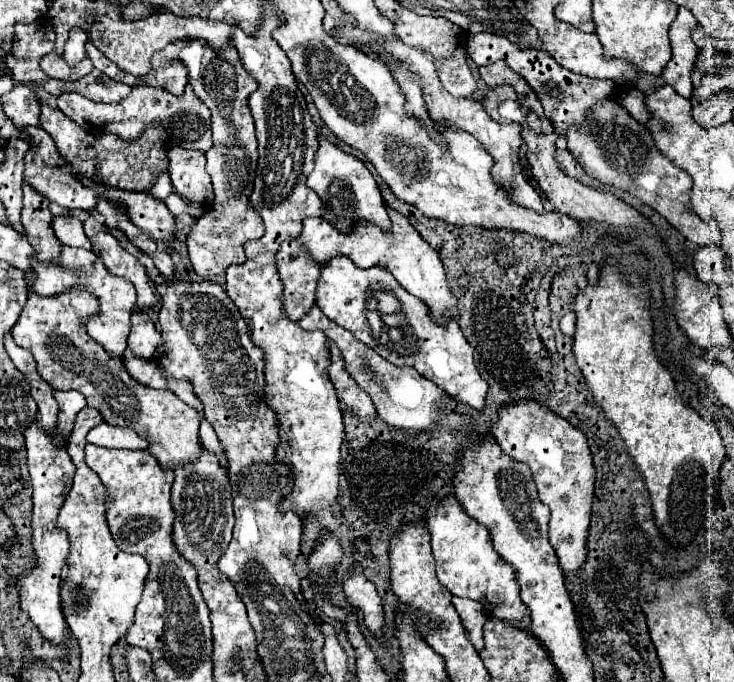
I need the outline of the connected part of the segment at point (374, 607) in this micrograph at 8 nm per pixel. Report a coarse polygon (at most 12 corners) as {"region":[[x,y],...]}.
{"region":[[361,567],[345,581],[351,605],[363,611],[367,629],[383,637],[383,609],[375,585]]}

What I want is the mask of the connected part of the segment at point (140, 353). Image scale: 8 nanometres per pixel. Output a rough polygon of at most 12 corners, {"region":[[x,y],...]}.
{"region":[[133,311],[129,347],[149,359],[161,333],[143,311]]}

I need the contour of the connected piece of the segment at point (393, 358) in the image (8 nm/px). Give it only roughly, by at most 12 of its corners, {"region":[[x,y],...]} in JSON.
{"region":[[345,255],[317,305],[389,363],[483,411],[459,325],[431,319],[383,267]]}

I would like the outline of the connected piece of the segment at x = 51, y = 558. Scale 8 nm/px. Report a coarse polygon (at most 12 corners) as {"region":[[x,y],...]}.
{"region":[[37,423],[25,431],[37,567],[19,579],[21,609],[63,641],[61,569],[69,539],[57,513],[75,465]]}

